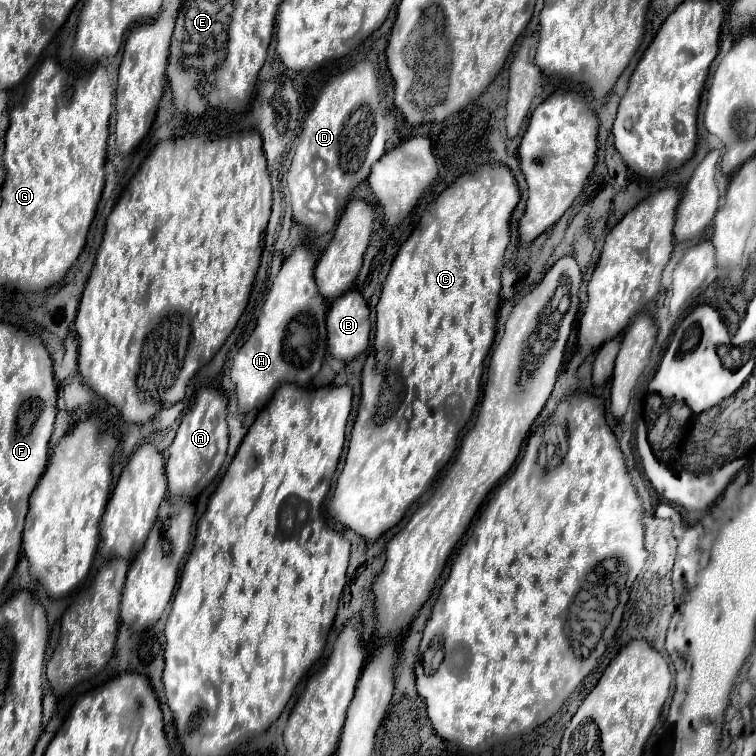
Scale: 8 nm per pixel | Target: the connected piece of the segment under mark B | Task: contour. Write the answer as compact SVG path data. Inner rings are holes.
M350 290L332 302L328 316L326 316L326 332L328 332L328 352L338 360L352 360L368 348L368 344L370 344L370 310L360 292Z

